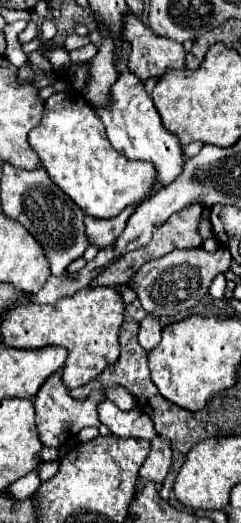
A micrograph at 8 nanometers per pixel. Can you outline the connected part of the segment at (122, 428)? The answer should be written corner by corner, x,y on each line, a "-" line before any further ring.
104,398
98,404
98,418
102,424
110,428
114,436
120,436
120,438
152,440
156,436
152,420
140,408
124,412
124,410
118,410
118,406
114,406
108,398

